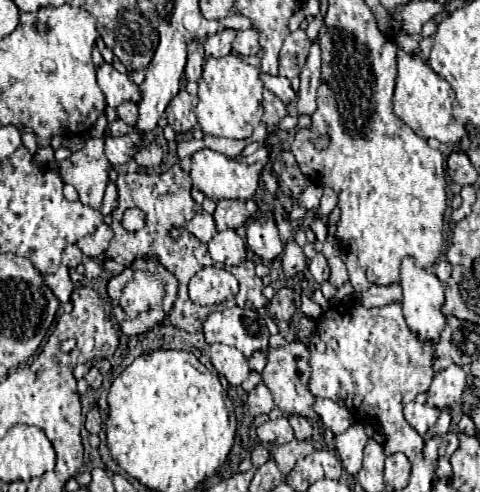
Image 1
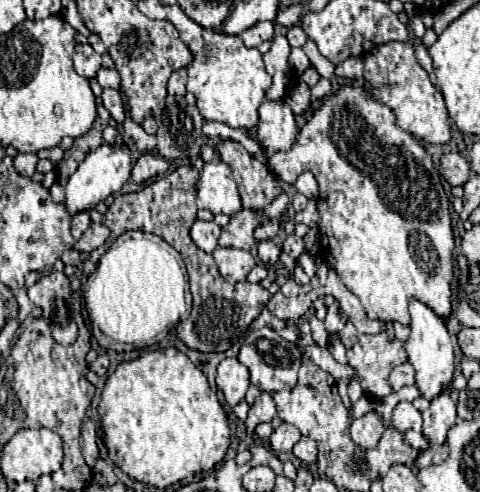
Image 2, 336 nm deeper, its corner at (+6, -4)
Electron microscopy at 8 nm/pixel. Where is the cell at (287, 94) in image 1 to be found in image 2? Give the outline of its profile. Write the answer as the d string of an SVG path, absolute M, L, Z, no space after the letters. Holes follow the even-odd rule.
M284 100L278 102L264 102L258 108L258 122L256 122L256 142L270 158L276 152L290 150L298 134L298 126L290 106Z

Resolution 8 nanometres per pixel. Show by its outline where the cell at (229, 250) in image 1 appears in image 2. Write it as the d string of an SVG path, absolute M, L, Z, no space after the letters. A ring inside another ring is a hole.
M216 248L214 260L222 278L226 278L230 284L246 280L248 272L256 266L256 260L252 258L252 254L238 248Z

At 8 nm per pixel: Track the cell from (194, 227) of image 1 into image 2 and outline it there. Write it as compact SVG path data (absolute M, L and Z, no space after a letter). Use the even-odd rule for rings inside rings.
M196 220L190 236L194 240L194 244L204 250L206 254L212 254L218 246L218 238L220 238L220 226L214 222L204 222L204 220Z

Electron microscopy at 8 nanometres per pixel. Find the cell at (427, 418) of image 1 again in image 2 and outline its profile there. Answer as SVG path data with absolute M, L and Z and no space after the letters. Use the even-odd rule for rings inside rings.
M400 402L392 412L392 426L400 432L422 432L422 414L412 406L412 402Z

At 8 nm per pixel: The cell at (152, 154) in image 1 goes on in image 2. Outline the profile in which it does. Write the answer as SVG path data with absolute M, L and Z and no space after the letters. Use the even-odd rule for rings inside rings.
M146 152L136 160L136 164L132 168L132 182L134 184L144 184L146 180L168 172L168 168L170 168L170 164L162 156Z

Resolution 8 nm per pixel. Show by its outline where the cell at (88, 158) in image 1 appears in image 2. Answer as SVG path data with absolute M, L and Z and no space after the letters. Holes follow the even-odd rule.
M78 212L78 214L72 218L72 236L78 240L88 226L90 226L90 214L88 214L88 212Z

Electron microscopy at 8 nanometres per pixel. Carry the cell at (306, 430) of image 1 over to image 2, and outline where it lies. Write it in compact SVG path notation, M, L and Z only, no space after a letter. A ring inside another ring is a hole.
M302 436L302 438L296 442L296 446L294 446L294 456L296 456L300 462L308 464L308 466L316 462L316 454L318 454L316 442L310 440L310 438L304 438L304 436Z

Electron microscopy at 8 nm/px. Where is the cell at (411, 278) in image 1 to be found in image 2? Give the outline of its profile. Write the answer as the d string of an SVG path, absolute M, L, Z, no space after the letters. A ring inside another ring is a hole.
M412 300L410 302L410 338L406 342L406 352L408 360L416 370L416 386L420 390L420 396L426 400L434 400L440 394L448 392L452 398L456 396L452 388L452 374L454 374L454 346L452 338L446 330L446 322L436 316L426 304Z

